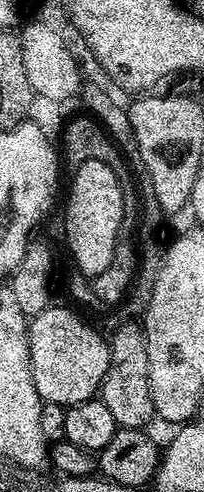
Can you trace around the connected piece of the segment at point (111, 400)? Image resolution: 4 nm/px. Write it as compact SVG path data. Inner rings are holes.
M124 323L110 339L110 363L105 381L100 388L100 397L108 405L121 427L143 428L154 417L154 402L148 381L147 339L141 326Z

